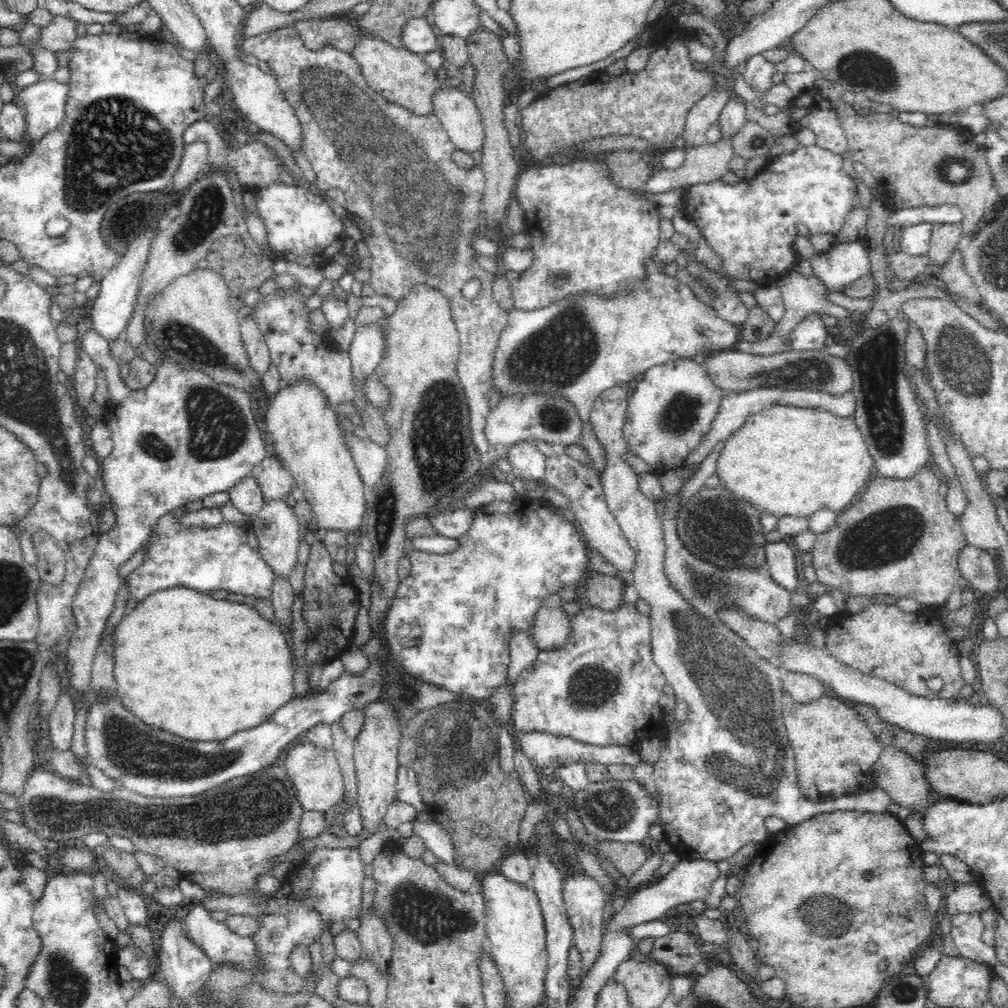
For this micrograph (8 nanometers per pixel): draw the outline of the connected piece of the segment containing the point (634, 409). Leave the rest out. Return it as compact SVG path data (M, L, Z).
M691 358L676 359L665 364L654 366L644 372L644 380L638 382L634 394L628 398L625 409L626 422L623 426L624 441L638 458L642 458L658 475L660 473L681 468L685 458L702 442L702 438L712 430L712 422L726 392L720 391L710 381L702 364Z

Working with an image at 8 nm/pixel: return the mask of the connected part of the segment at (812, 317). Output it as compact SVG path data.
M810 313L793 326L790 338L789 350L815 351L824 349L831 340L827 333L827 326L822 321L824 313Z

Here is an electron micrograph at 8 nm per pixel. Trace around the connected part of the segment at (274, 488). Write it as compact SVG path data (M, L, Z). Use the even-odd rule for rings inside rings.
M275 456L263 458L256 463L250 470L249 476L260 485L266 501L283 500L291 491L293 495L299 495L297 483L290 471L282 467L281 462Z

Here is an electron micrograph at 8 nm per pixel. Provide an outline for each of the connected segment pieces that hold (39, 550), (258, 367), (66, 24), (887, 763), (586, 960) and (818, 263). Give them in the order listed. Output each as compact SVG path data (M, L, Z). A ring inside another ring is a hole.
M45 530L32 535L37 562L35 568L45 584L58 586L65 577L66 555L54 537Z
M240 318L239 331L250 360L250 367L262 377L272 364L270 351L264 341L262 331L255 324L253 318Z
M56 16L39 32L38 46L52 52L70 51L76 36L77 20L69 16Z
M886 745L871 768L876 786L885 790L891 802L915 813L928 806L930 785L922 764L906 751Z
M576 874L563 880L563 900L567 909L569 924L573 930L573 945L580 951L582 957L581 965L583 976L579 983L586 978L589 968L593 965L595 958L599 955L601 942L603 941L602 924L604 924L604 908L609 899L598 882L590 876Z
M866 240L838 242L830 250L820 252L816 256L812 255L809 261L813 268L813 275L818 278L818 281L825 286L828 292L843 293L846 286L850 286L871 270L871 260L869 259Z

